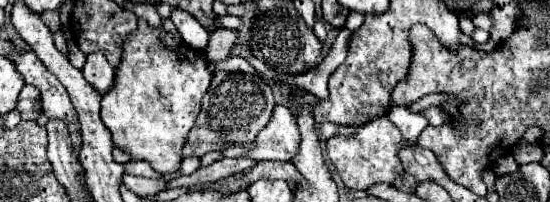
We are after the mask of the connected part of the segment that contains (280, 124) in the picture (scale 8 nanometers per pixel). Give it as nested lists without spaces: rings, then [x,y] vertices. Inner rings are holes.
[[[277,105],[273,109],[271,121],[259,131],[255,147],[245,149],[241,147],[229,147],[229,151],[223,151],[225,157],[241,157],[251,155],[257,163],[259,161],[291,161],[299,151],[299,129],[295,123],[295,115],[289,107]]]

